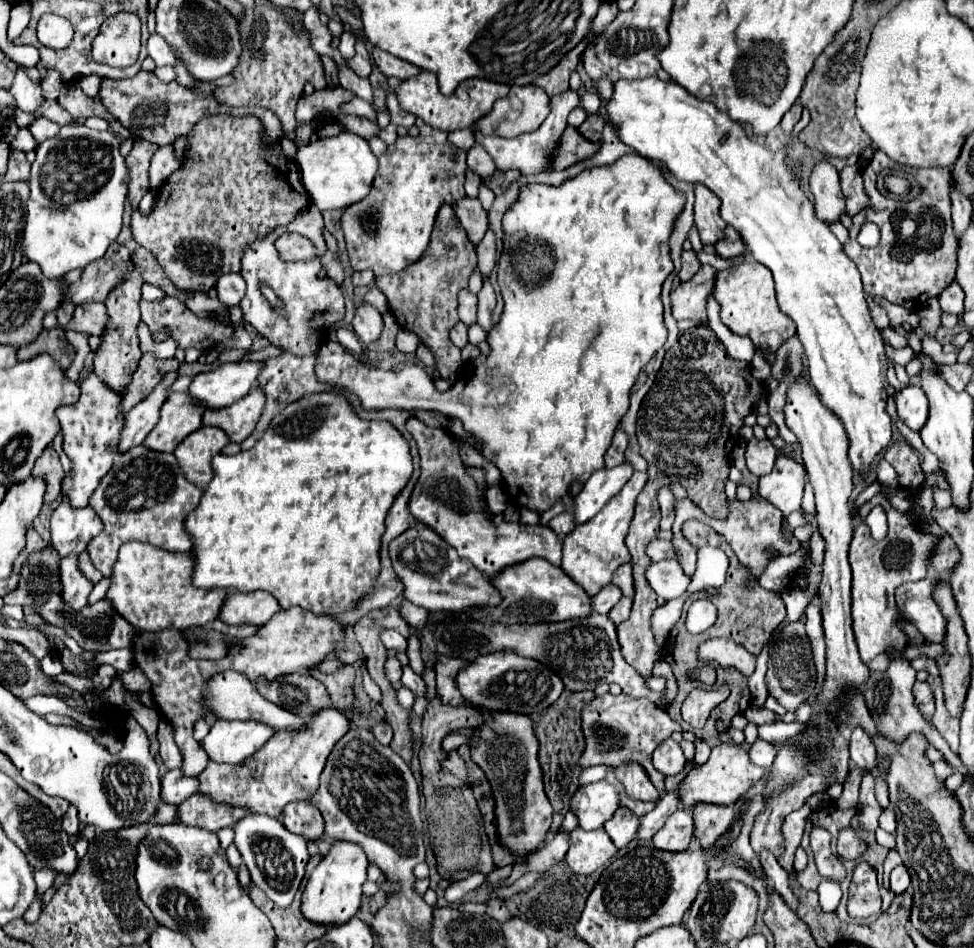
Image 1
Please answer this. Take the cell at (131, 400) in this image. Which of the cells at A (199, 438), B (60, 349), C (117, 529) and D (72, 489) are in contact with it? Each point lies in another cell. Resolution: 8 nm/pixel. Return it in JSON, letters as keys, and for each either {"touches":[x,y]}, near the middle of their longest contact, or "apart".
{"A":"apart","B":"apart","C":"apart","D":{"touches":[119,404]}}

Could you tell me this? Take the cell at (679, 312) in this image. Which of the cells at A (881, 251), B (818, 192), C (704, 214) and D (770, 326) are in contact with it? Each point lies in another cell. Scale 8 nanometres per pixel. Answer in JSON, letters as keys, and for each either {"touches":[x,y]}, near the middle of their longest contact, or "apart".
{"A":"apart","B":"apart","C":"apart","D":{"touches":[715,281]}}

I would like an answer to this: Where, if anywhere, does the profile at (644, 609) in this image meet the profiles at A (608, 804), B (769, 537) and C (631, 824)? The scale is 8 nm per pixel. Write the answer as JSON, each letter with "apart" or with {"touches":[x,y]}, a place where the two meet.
{"A":"apart","B":{"touches":[721,518]},"C":"apart"}

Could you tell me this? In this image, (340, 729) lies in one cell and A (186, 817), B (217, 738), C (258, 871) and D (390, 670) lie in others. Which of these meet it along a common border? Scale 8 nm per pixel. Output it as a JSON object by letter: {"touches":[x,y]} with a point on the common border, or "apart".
{"A":{"touches":[223,803]},"B":{"touches":[245,758]},"C":{"touches":[264,814]},"D":"apart"}

